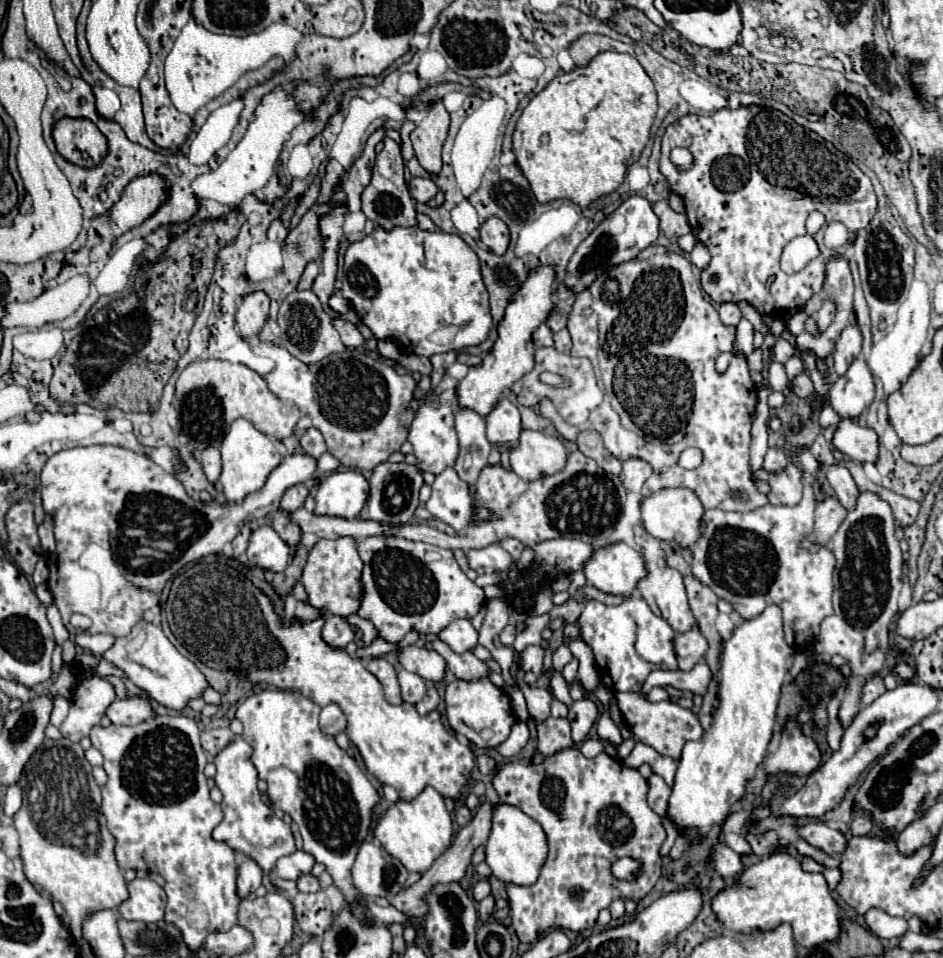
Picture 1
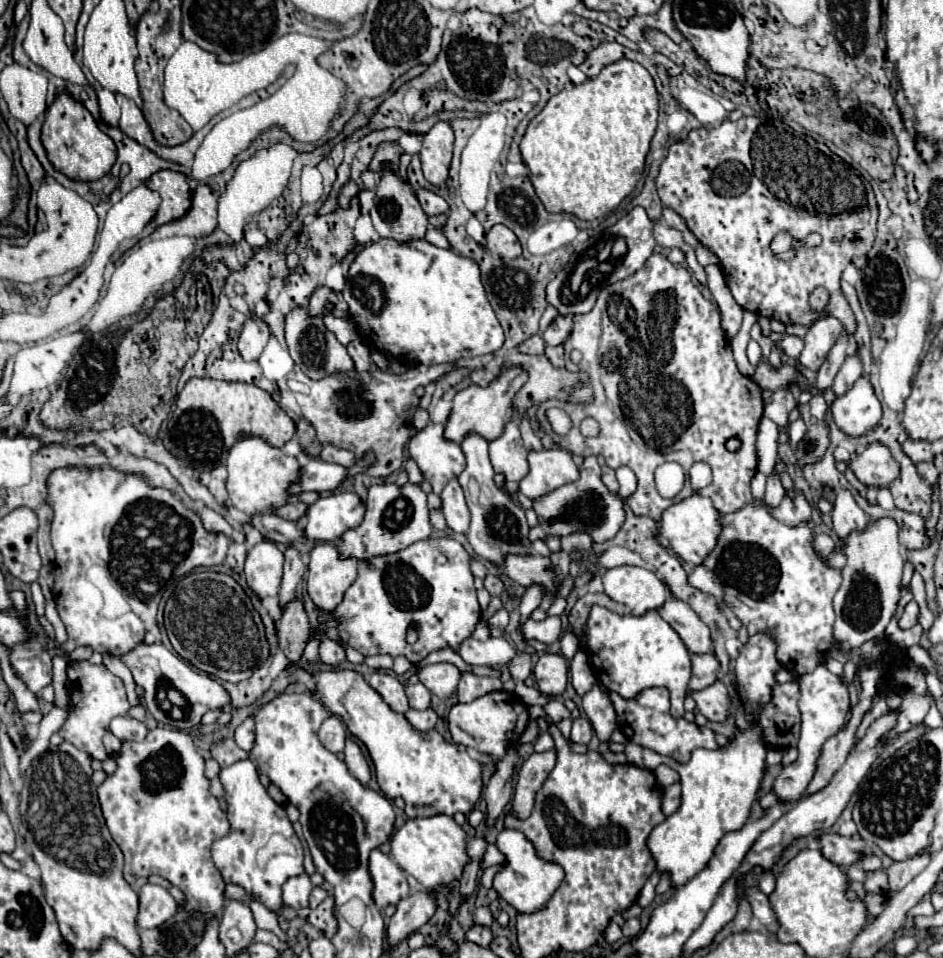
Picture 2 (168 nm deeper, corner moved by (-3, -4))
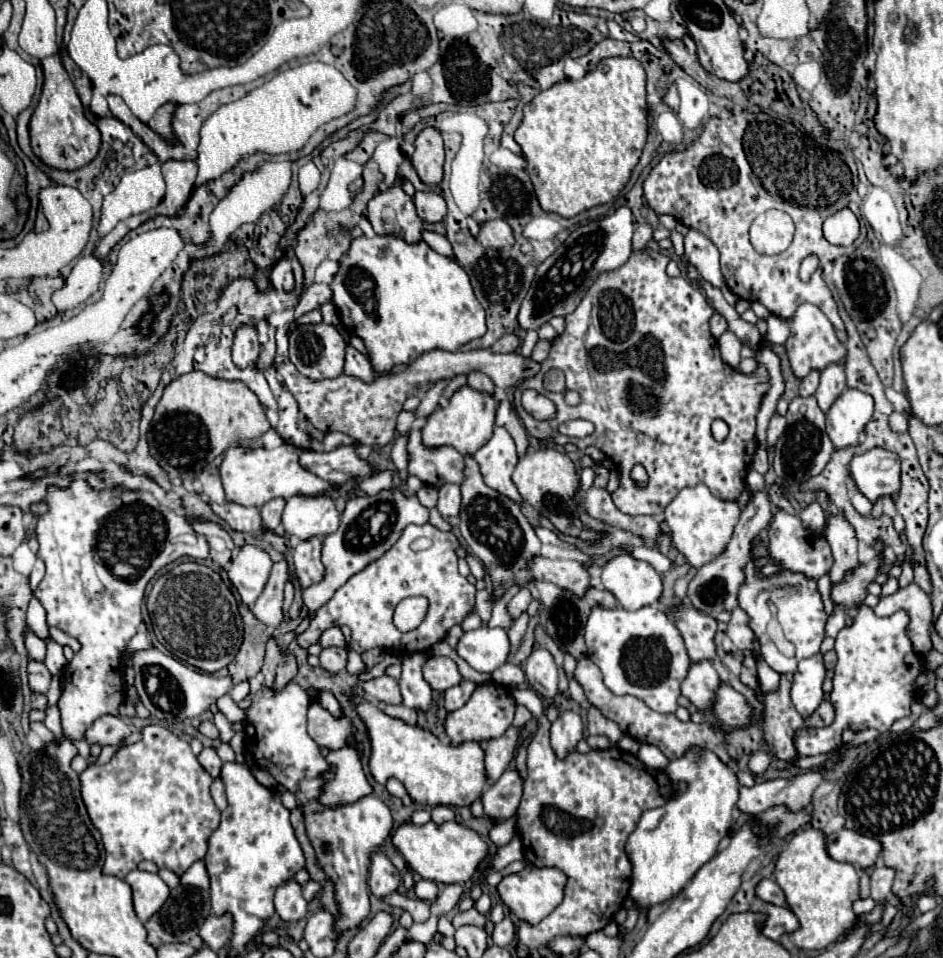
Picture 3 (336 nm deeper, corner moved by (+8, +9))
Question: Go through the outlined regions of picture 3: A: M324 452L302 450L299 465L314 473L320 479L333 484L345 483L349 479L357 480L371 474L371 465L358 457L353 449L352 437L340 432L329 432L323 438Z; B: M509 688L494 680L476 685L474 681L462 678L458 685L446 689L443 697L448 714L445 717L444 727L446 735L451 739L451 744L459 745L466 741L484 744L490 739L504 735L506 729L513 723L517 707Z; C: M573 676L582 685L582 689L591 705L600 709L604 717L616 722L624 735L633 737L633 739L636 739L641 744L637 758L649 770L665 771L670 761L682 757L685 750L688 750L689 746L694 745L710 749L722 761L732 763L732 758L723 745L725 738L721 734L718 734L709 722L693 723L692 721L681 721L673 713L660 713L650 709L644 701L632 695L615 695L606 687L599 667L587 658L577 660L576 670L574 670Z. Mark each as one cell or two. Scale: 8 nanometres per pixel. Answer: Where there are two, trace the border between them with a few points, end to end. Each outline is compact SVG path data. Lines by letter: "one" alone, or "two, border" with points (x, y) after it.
A: two, border (352, 446), (340, 445), (324, 452)
B: two, border (478, 685), (458, 708), (448, 712)
C: two, border (641, 744), (643, 742), (653, 744), (670, 760)

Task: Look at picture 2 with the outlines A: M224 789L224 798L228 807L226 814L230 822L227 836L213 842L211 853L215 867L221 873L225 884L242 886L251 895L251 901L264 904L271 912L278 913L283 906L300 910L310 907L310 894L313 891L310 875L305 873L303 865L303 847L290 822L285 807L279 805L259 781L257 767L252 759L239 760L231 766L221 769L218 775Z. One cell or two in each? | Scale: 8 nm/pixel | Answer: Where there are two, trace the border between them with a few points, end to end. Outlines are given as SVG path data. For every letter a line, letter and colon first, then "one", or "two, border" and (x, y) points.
A: two, border (304, 873), (289, 877), (284, 882), (281, 887), (281, 898), (284, 905)

